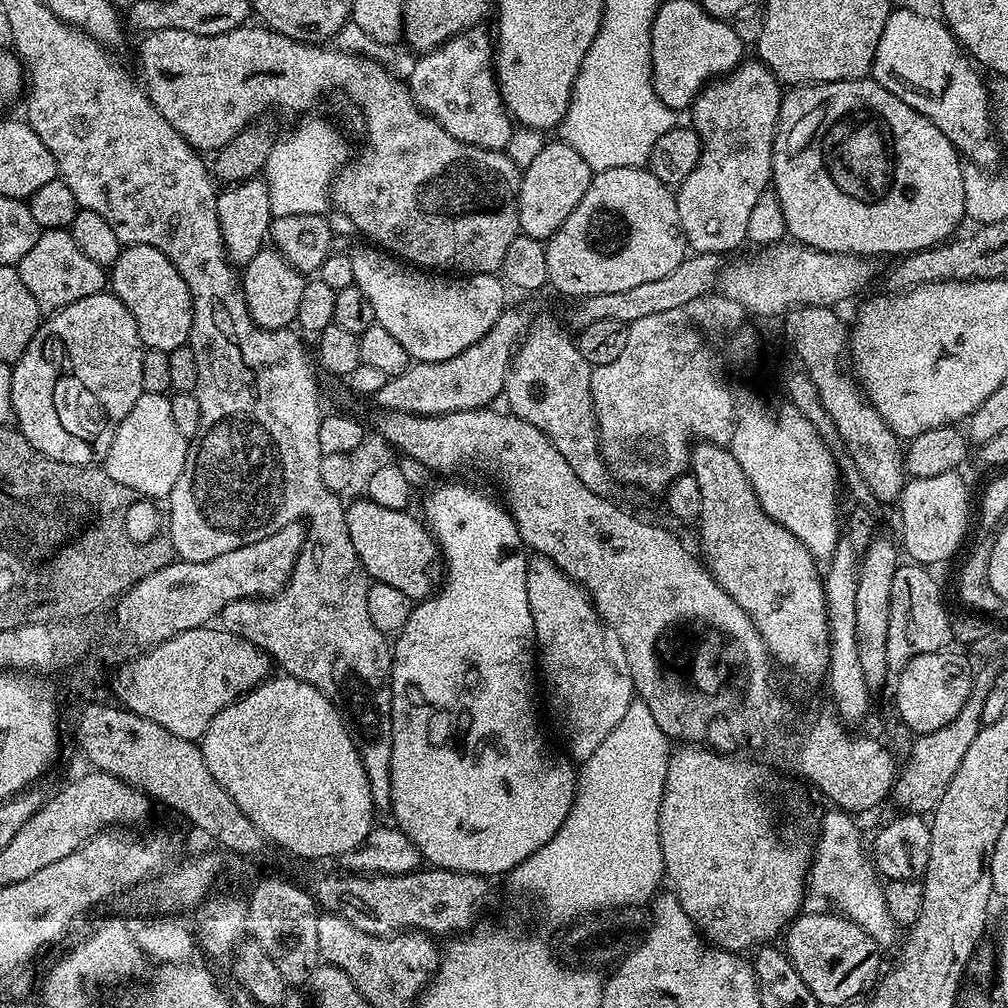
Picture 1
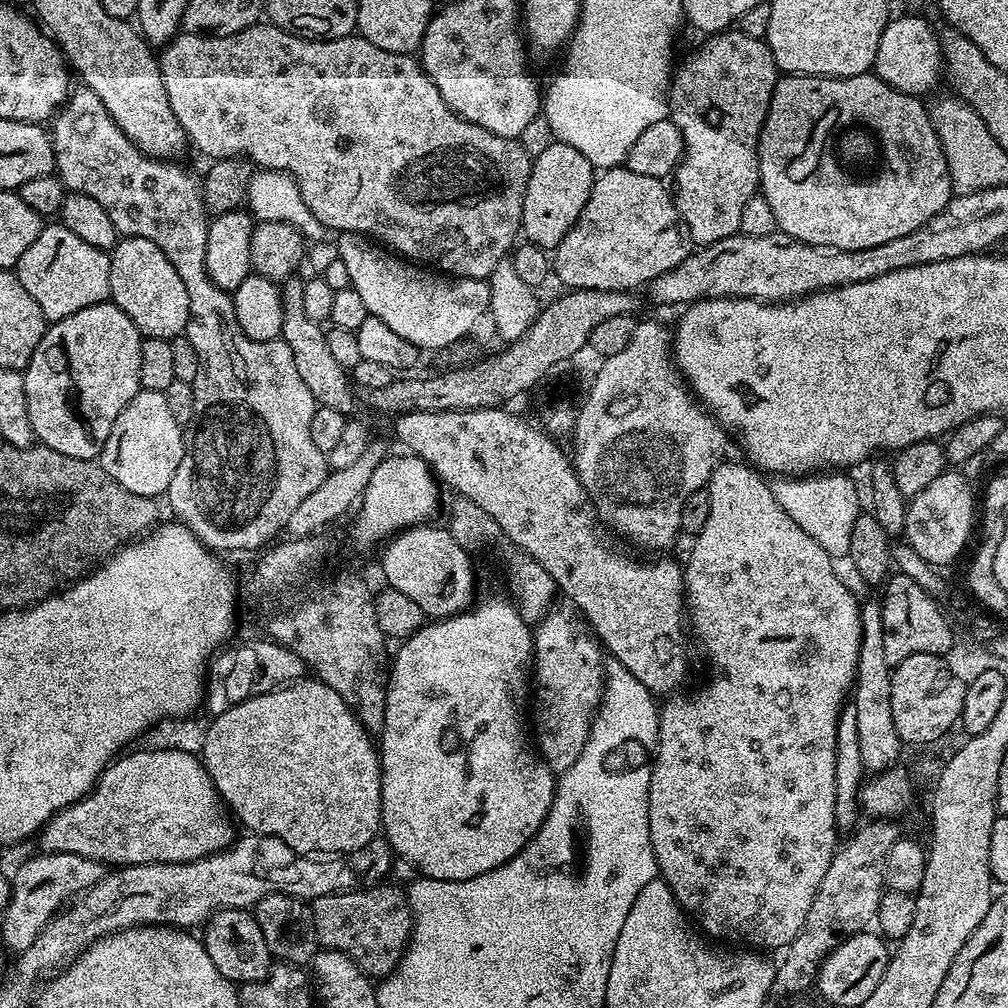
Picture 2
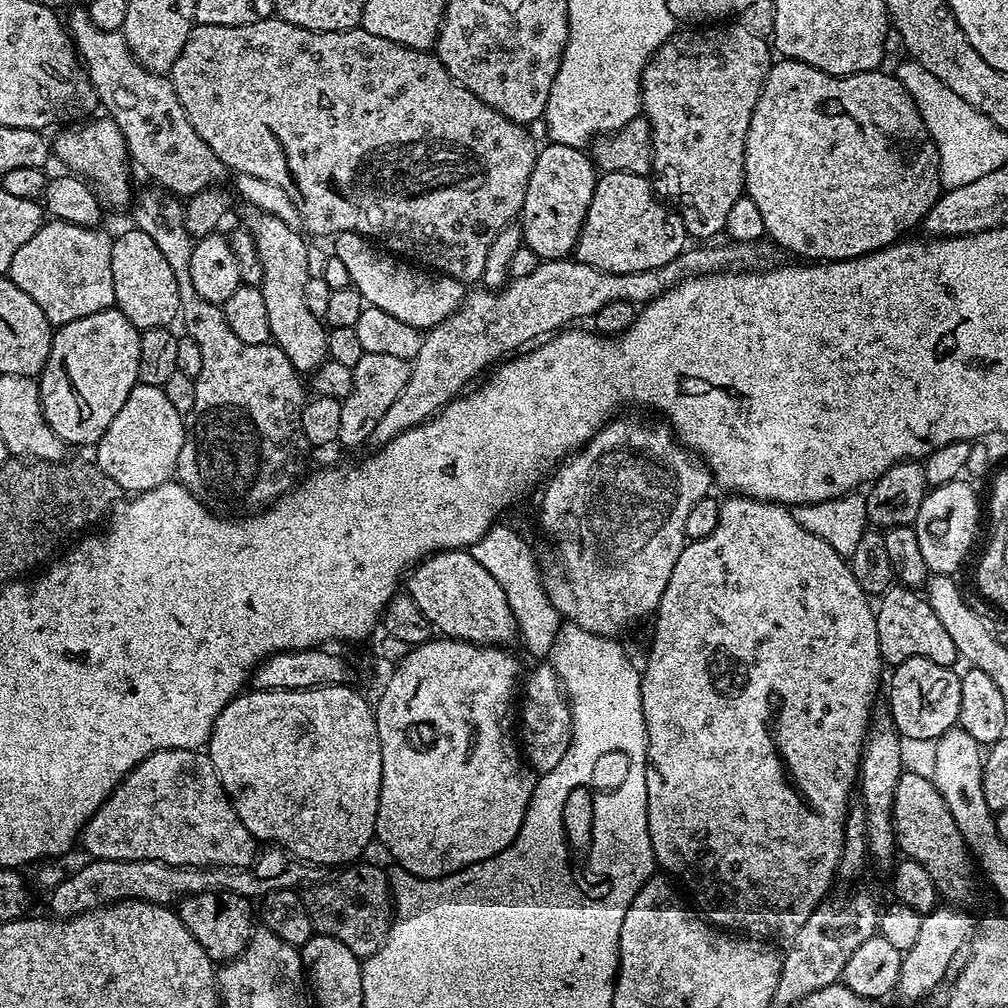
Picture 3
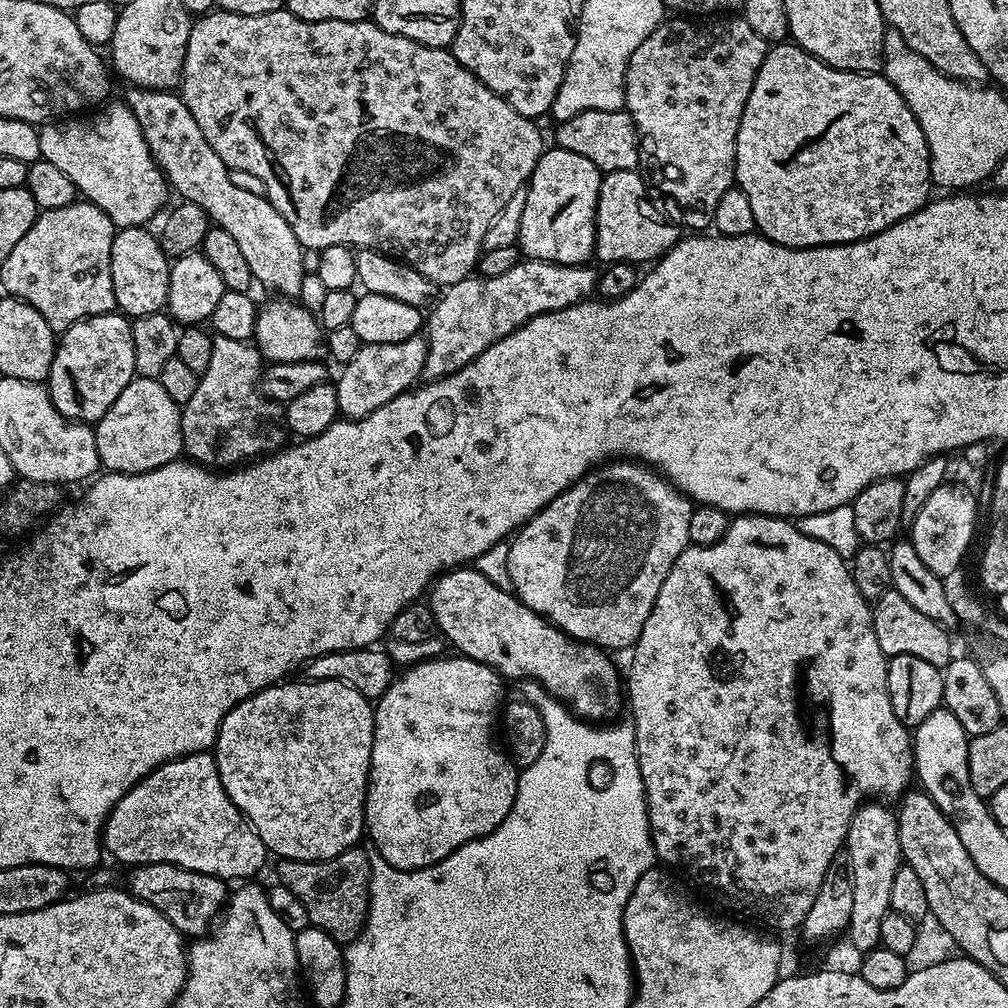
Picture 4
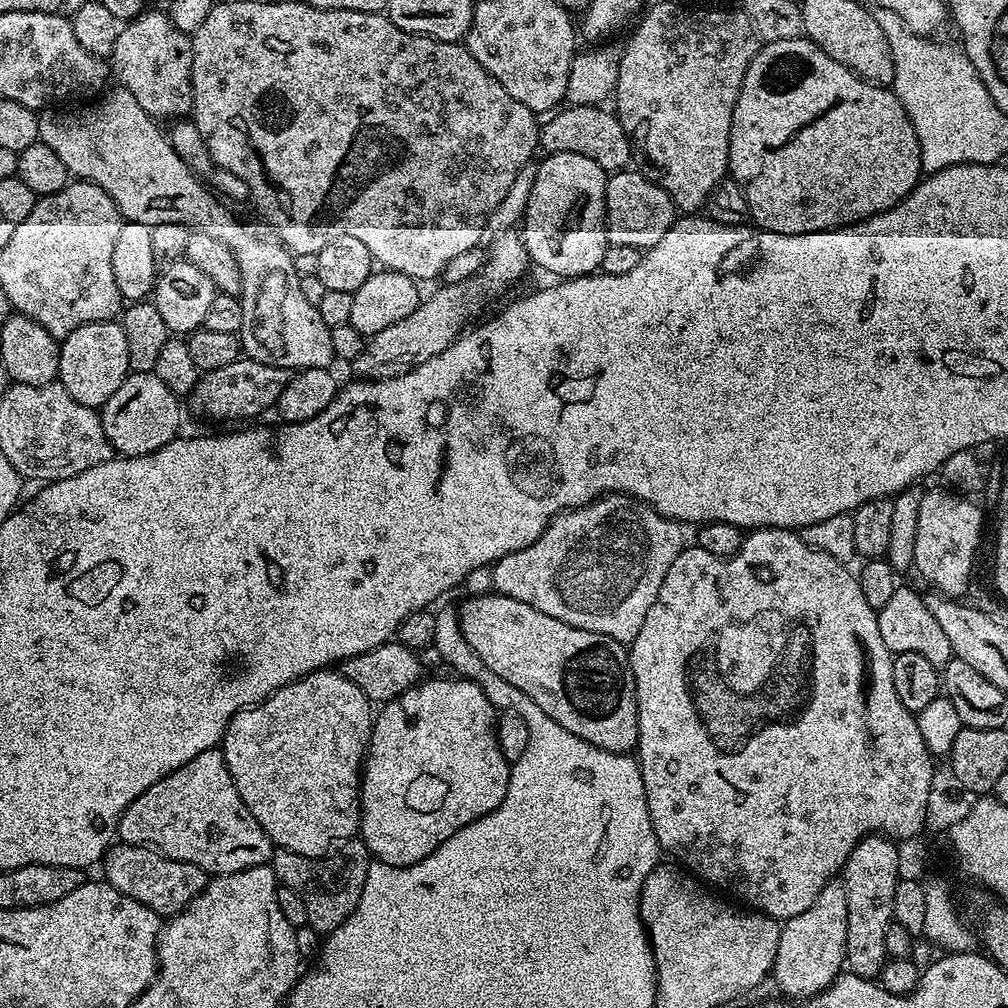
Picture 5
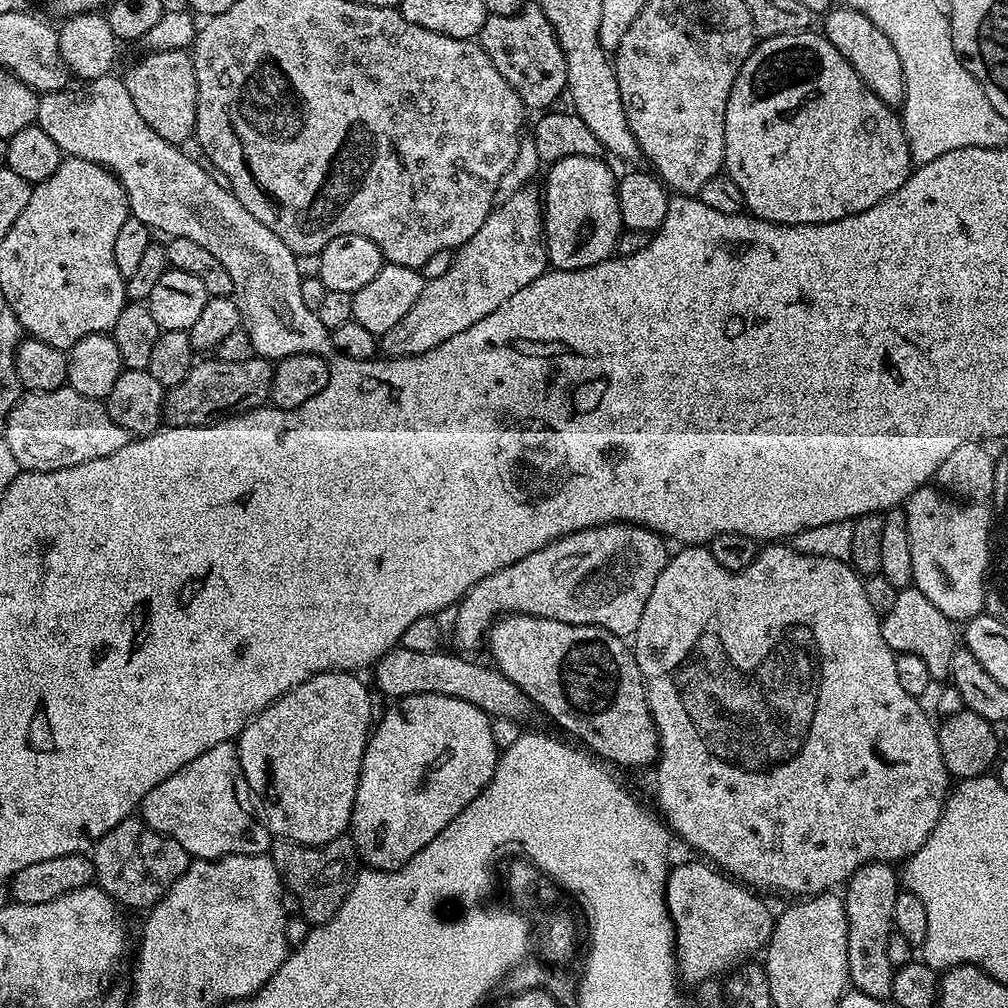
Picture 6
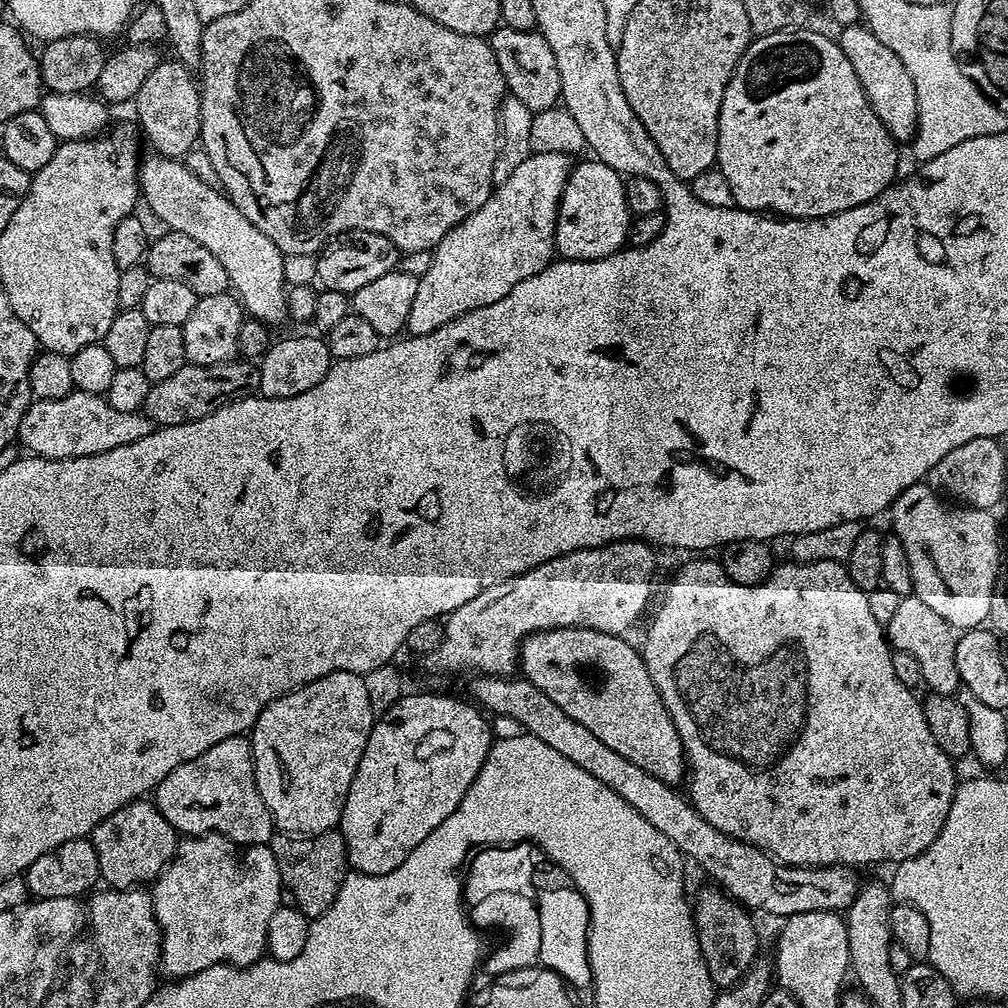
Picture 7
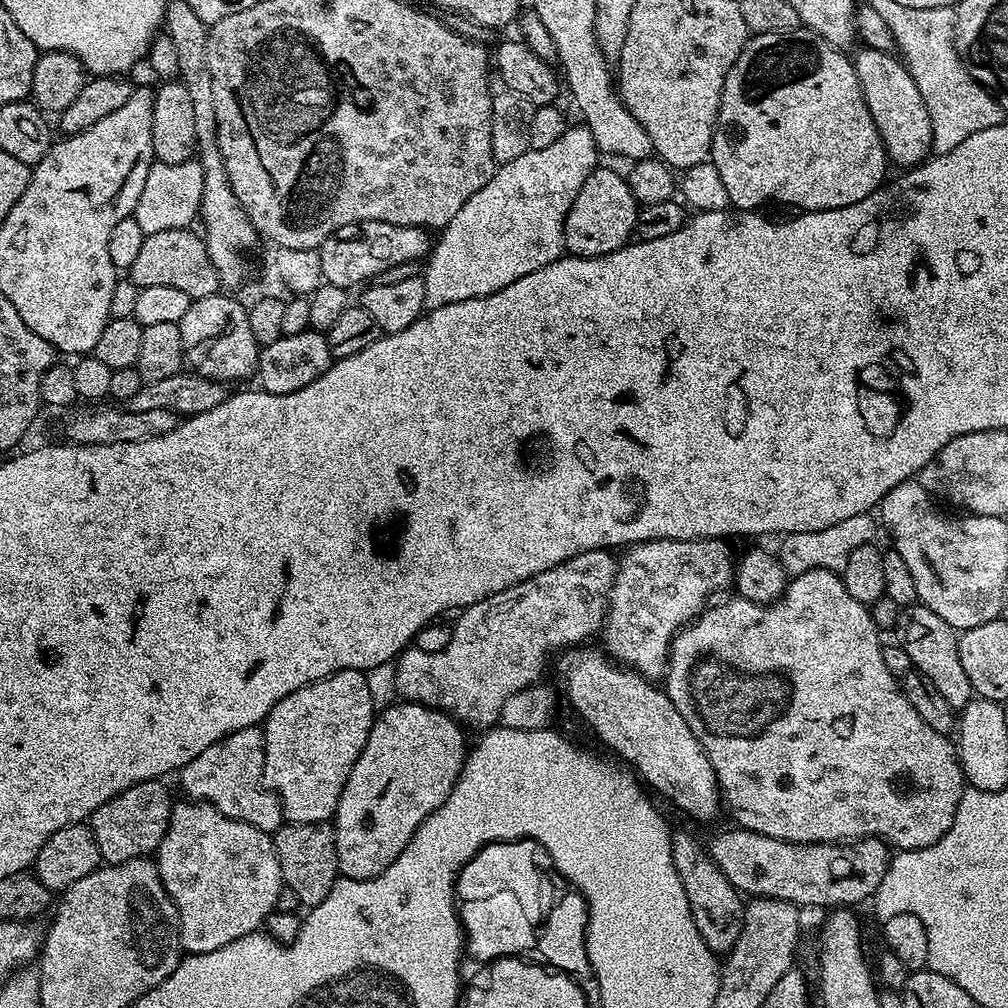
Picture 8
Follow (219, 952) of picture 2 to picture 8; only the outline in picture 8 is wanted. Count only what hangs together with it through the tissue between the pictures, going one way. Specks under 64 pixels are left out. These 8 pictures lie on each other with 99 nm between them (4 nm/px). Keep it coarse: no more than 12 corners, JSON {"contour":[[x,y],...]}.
{"contour":[[138,782],[92,812],[104,864],[160,847],[174,797]]}

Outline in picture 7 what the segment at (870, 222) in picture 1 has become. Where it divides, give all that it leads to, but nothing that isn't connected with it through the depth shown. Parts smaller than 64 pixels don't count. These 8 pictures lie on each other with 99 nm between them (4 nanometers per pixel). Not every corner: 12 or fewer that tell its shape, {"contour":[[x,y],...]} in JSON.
{"contour":[[758,36],[722,98],[735,207],[813,220],[897,179],[839,43]]}

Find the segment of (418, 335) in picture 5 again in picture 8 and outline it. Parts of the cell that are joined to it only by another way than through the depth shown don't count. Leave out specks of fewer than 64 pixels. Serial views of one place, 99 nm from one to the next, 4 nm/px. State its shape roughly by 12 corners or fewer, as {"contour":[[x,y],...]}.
{"contour":[[594,134],[499,165],[424,264],[425,309],[550,266]]}

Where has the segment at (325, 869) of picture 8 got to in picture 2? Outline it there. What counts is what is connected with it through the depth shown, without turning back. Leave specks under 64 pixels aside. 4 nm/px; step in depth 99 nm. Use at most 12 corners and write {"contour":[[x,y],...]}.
{"contour":[[388,882],[311,901],[316,943],[369,978],[412,937],[407,895]]}

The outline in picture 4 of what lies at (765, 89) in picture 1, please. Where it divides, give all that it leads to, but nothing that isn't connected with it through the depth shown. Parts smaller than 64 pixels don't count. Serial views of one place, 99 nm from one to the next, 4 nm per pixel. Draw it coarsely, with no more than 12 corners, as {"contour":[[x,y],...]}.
{"contour":[[665,19],[624,108],[651,183],[712,228],[770,47],[750,22]]}

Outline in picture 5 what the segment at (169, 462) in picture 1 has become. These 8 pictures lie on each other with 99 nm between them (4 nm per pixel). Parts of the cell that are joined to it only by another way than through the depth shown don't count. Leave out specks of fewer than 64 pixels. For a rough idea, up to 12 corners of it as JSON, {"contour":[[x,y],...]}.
{"contour":[[155,371],[132,372],[99,409],[113,453],[177,439],[181,401]]}

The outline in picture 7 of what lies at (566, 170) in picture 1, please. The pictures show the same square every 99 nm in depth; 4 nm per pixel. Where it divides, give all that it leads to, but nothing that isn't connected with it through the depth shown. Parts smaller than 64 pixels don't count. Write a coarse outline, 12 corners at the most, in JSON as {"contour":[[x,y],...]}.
{"contour":[[598,159],[568,175],[556,252],[601,260],[628,238],[625,177]]}

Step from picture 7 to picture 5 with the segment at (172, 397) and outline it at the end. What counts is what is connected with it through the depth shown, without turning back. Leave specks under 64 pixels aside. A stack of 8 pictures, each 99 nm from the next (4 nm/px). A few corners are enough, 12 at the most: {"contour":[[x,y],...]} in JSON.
{"contour":[[241,356],[203,373],[186,404],[208,420],[275,405],[289,371]]}

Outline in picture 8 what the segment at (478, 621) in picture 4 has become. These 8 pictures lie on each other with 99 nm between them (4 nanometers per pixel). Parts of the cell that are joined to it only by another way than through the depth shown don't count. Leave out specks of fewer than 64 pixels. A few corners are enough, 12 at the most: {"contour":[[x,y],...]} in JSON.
{"contour":[[589,646],[562,696],[692,820],[720,787],[667,691]]}

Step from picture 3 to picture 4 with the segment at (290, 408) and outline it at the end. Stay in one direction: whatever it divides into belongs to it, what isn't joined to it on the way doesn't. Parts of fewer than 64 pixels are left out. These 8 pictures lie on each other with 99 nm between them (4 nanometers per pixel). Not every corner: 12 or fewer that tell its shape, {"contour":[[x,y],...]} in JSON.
{"contour":[[212,336],[180,413],[187,459],[228,470],[285,447],[255,343]]}

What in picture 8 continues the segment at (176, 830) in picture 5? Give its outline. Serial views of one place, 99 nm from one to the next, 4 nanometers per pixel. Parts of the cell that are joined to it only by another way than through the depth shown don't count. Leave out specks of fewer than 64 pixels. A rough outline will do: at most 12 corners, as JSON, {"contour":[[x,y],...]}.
{"contour":[[264,729],[234,730],[179,769],[189,800],[274,834]]}

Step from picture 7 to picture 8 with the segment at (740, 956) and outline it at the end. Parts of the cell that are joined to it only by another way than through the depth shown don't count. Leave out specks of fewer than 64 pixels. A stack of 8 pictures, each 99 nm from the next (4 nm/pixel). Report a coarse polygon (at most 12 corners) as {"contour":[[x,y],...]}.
{"contour":[[673,831],[694,926],[727,954],[742,930],[742,893],[703,843]]}

